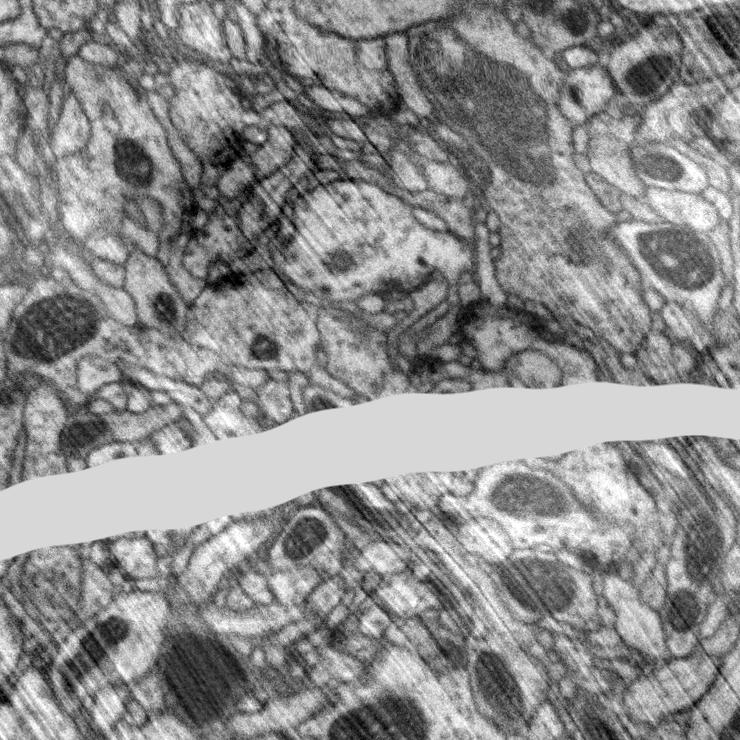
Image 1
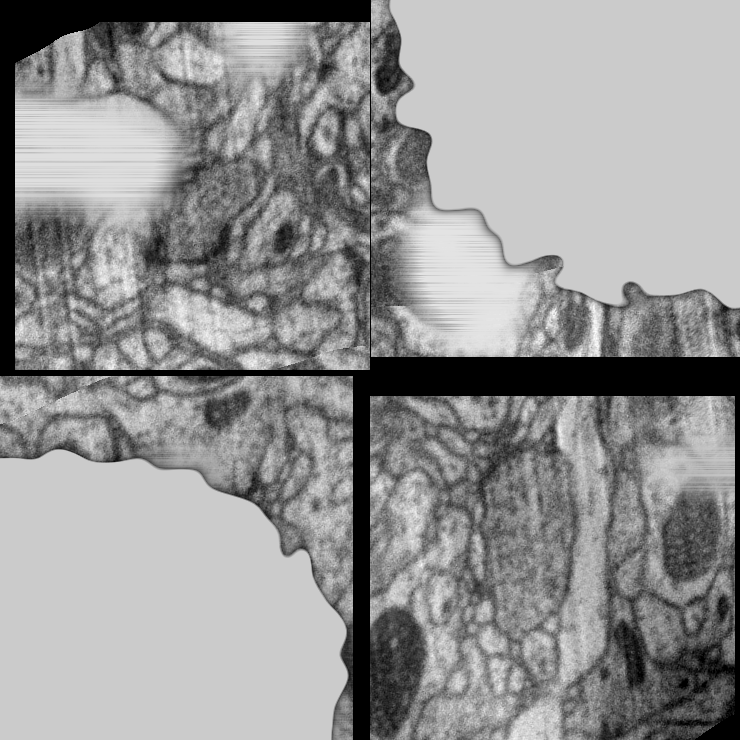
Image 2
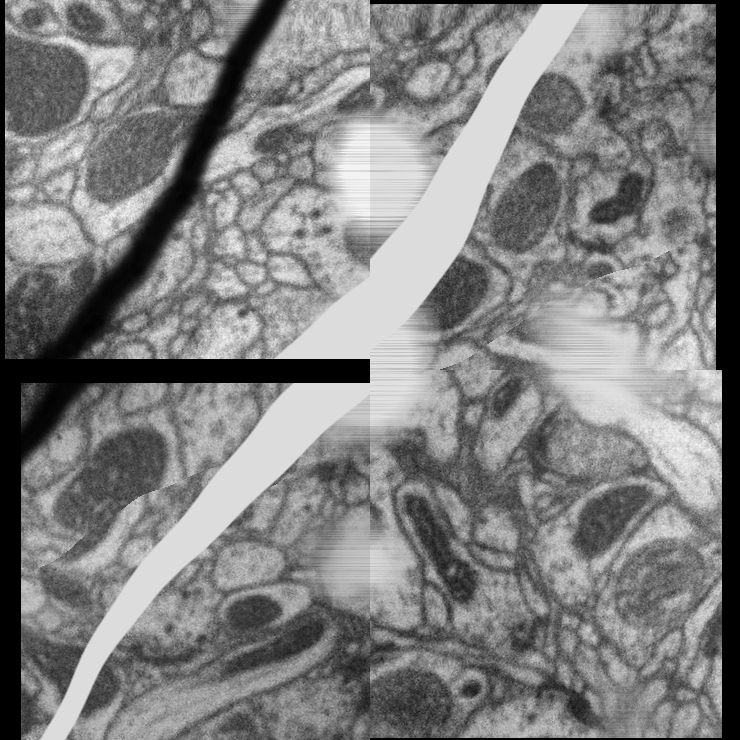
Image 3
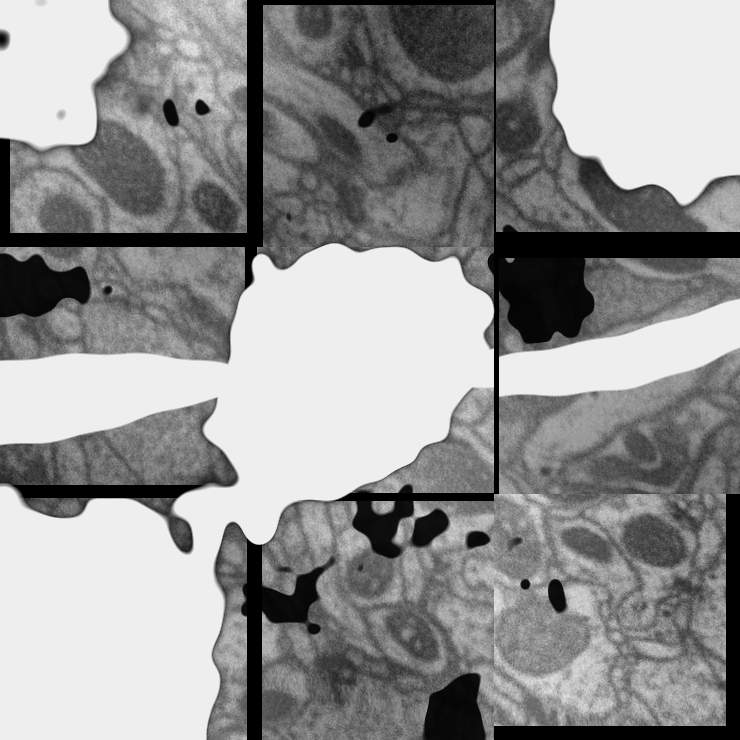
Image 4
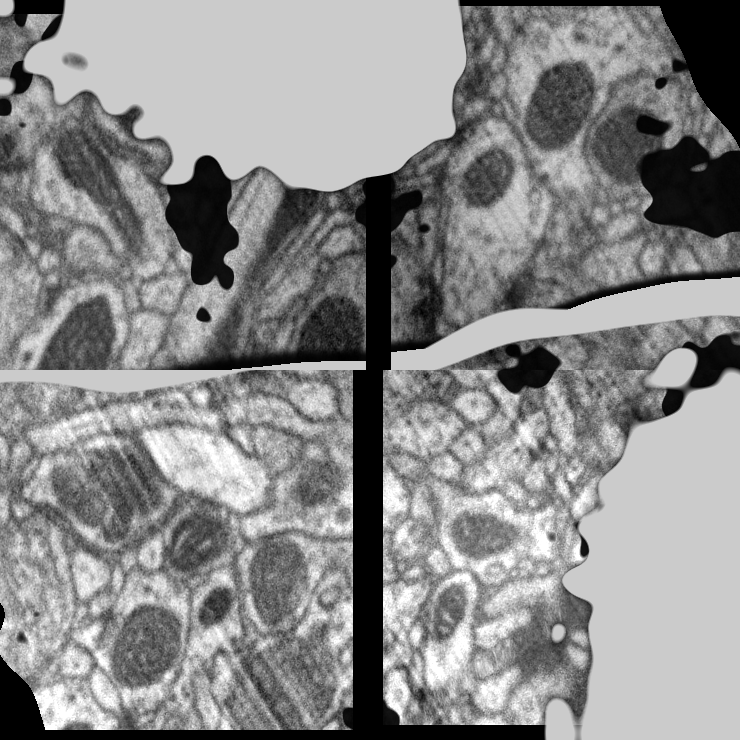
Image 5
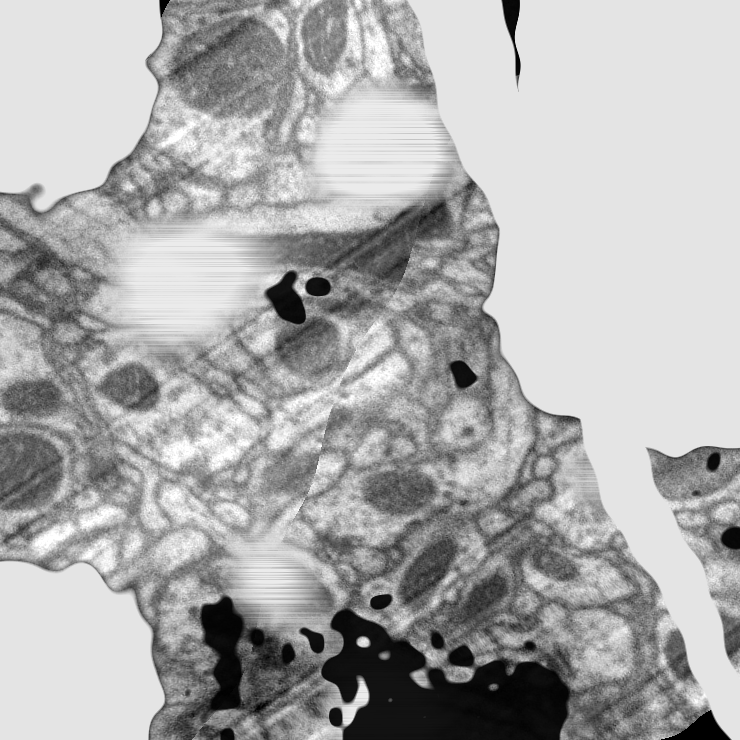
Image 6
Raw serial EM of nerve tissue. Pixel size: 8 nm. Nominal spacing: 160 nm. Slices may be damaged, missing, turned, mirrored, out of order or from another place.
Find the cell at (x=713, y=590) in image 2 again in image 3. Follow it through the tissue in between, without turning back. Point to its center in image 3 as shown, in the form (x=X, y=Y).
(x=65, y=151)

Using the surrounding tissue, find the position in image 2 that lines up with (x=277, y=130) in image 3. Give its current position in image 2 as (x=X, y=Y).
(x=584, y=323)

